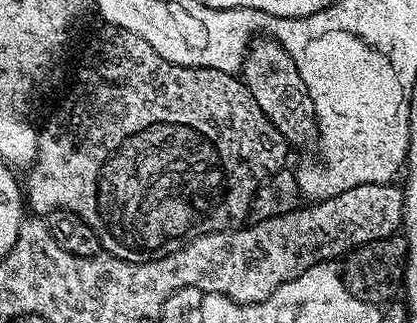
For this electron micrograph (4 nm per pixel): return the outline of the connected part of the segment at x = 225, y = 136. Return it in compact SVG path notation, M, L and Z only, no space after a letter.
M102 26L102 31L89 43L85 56L81 59L81 68L77 71L77 80L69 91L69 96L53 111L53 116L40 128L37 137L37 157L28 168L29 180L24 180L23 195L27 207L34 216L48 217L55 211L70 211L78 214L94 230L101 243L101 251L113 255L128 263L146 263L167 257L179 248L186 247L193 240L210 235L216 231L236 229L249 219L249 210L253 198L263 183L266 183L277 171L286 166L284 137L271 125L267 113L259 109L259 101L251 97L247 85L236 74L228 75L219 69L185 68L164 60L159 53L142 37L119 27Z

